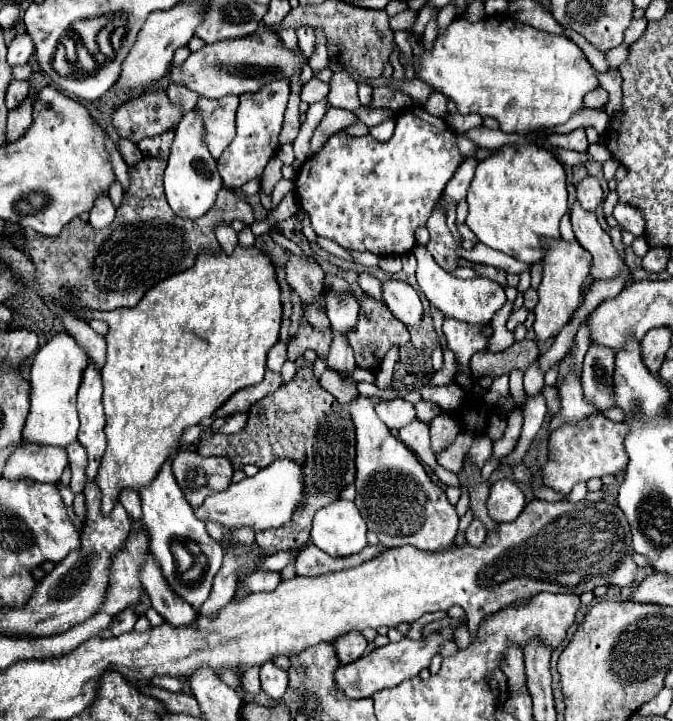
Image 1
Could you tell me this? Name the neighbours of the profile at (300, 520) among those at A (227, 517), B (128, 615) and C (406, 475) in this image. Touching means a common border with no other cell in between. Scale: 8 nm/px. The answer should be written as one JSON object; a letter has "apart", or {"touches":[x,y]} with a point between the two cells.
{"A":{"touches":[303,489]},"B":"apart","C":{"touches":[355,441]}}

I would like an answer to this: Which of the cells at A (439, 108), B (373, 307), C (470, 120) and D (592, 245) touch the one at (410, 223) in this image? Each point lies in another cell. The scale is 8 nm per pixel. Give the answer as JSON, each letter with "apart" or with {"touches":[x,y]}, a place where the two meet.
{"A":{"touches":[431,113]},"B":"apart","C":{"touches":[448,125]},"D":"apart"}

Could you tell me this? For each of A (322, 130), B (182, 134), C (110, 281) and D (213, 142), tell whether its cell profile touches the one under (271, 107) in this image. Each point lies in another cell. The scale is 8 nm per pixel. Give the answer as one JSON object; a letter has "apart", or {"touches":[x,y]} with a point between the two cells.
{"A":"apart","B":{"touches":[219,173]},"C":{"touches":[230,189]},"D":{"touches":[234,126]}}

